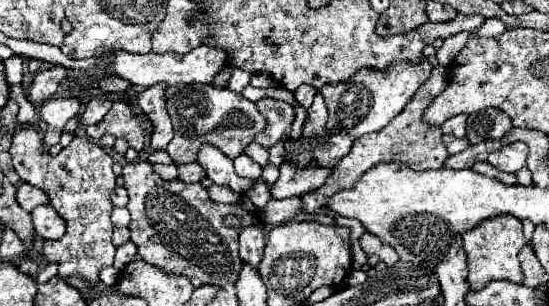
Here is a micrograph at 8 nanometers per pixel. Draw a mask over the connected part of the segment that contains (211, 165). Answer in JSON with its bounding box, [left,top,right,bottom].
[196,143,254,193]

